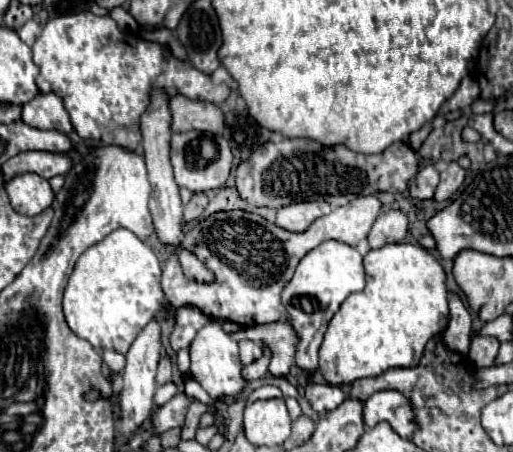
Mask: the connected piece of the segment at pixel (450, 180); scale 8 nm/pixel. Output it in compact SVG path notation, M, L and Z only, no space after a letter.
M455 161L449 163L449 167L441 173L441 183L439 183L437 191L435 191L435 201L449 199L461 187L461 183L465 179L465 173L467 171L459 163L455 163Z

